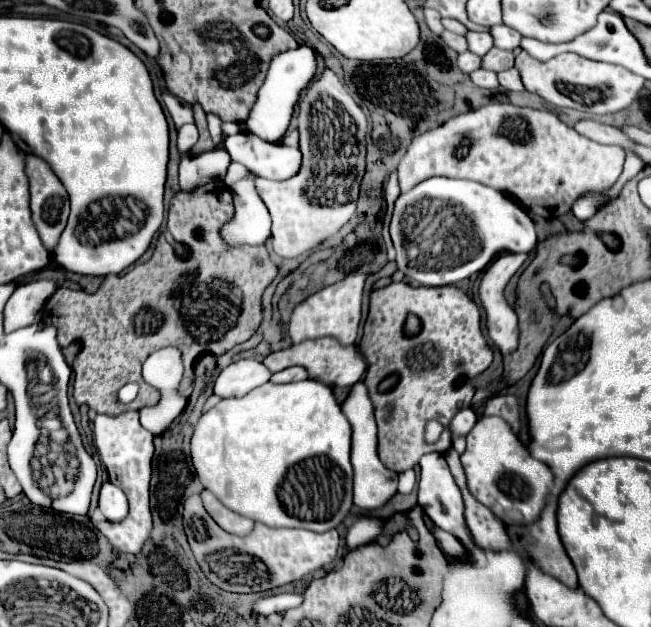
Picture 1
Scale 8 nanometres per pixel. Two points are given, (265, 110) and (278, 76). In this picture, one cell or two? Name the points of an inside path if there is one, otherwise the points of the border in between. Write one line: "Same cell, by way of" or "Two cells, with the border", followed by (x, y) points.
Same cell, by way of (278, 94)

